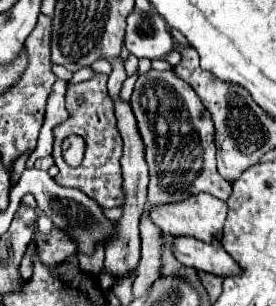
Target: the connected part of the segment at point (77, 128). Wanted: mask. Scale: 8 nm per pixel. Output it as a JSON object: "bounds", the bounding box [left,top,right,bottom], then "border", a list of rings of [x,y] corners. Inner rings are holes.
{"bounds":[54,74,124,208],"border":[[[96,74],[92,80],[80,84],[66,86],[66,110],[70,112],[70,120],[58,124],[54,128],[54,160],[60,168],[60,174],[54,178],[60,186],[78,188],[88,198],[96,200],[102,208],[122,206],[124,192],[122,192],[122,172],[120,172],[120,152],[122,152],[122,138],[116,128],[114,116],[114,102],[106,92],[106,74]],[[82,98],[84,102],[78,104],[76,100]],[[70,134],[78,134],[86,140],[86,154],[80,166],[72,168],[62,158],[62,140]]]}

